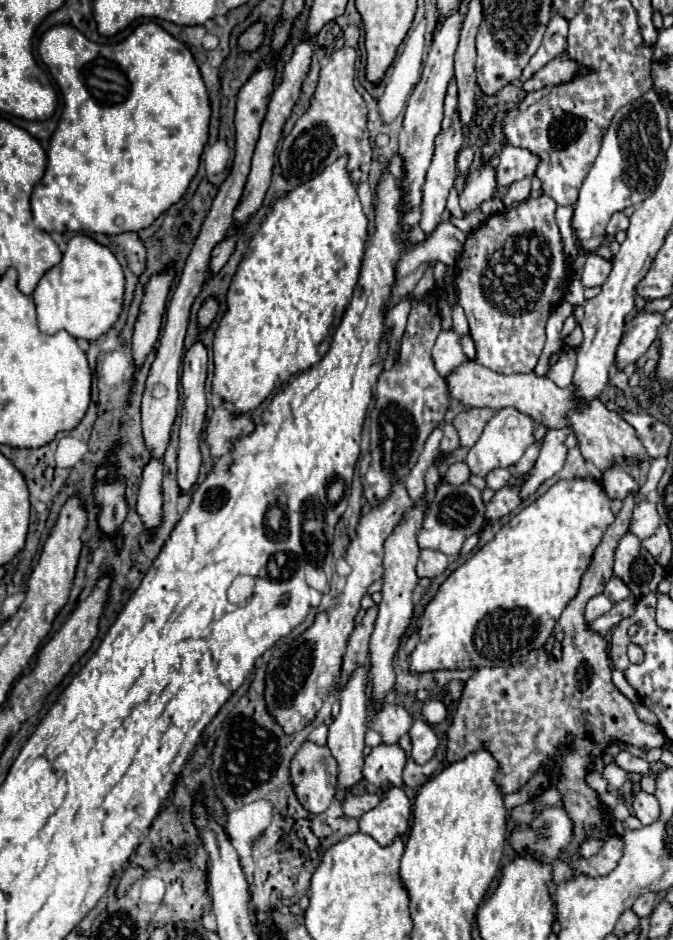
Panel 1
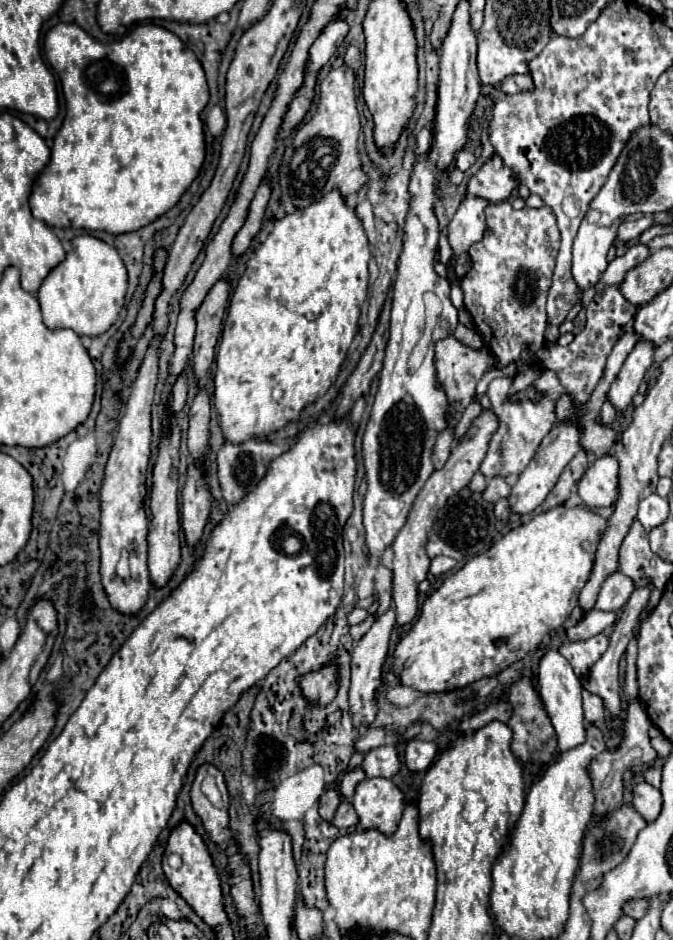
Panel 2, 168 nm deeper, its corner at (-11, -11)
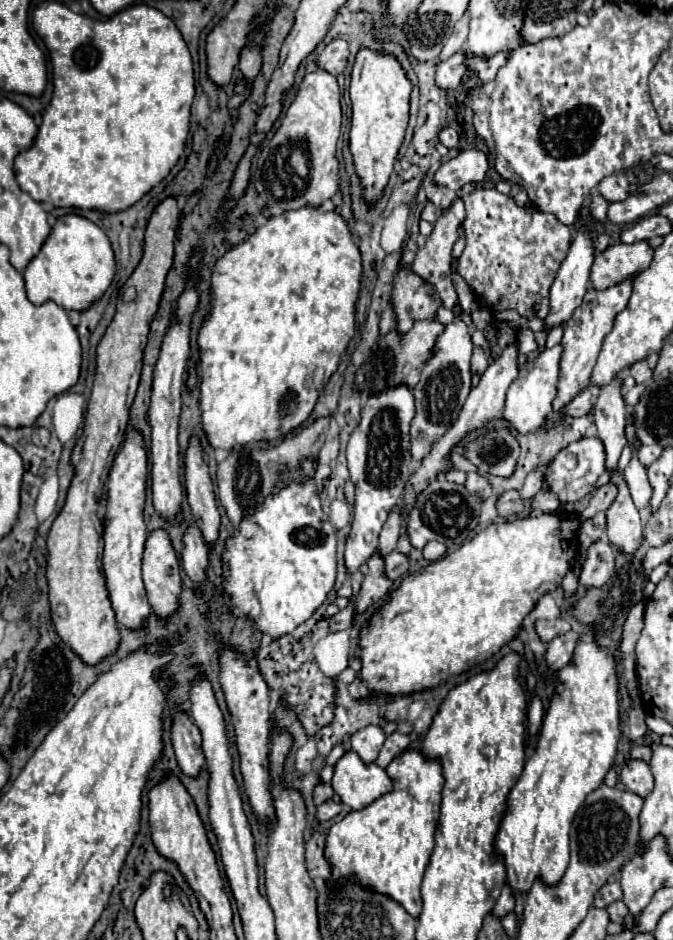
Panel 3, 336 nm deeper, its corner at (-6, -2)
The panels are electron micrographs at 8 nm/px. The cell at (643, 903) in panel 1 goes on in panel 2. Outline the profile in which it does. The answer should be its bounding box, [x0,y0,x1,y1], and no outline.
[624,899,648,919]

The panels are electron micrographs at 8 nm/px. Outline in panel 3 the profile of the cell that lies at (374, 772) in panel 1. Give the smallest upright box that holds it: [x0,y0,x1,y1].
[351,726,385,762]

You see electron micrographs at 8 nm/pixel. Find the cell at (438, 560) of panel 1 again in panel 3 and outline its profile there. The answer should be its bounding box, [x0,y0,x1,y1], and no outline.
[423,542,445,562]

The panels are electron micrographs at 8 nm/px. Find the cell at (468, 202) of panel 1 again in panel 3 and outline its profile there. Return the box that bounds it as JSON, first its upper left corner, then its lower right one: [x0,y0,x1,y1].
[411,200,465,310]

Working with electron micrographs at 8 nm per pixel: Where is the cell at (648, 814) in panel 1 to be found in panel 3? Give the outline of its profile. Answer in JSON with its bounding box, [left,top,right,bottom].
[619,760,653,798]

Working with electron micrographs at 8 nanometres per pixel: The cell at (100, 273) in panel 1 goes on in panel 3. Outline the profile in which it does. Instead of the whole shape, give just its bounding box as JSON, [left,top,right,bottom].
[23,214,115,310]

